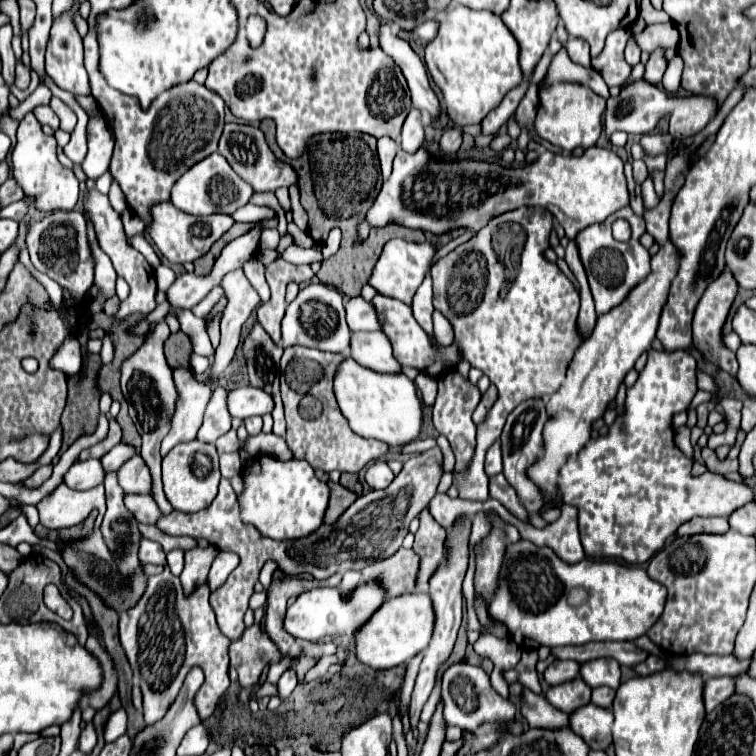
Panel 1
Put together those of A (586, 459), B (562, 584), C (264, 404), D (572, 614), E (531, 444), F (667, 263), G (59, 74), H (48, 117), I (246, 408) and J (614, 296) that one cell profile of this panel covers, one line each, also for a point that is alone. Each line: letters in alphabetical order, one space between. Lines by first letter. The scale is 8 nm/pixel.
A
B D
C I
E
F
G
H
J

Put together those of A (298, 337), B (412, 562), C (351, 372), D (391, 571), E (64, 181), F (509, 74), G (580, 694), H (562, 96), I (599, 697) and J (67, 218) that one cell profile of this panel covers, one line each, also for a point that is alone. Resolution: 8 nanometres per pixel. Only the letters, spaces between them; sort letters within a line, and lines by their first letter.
A
B D
C
E
F
G
H
I
J

